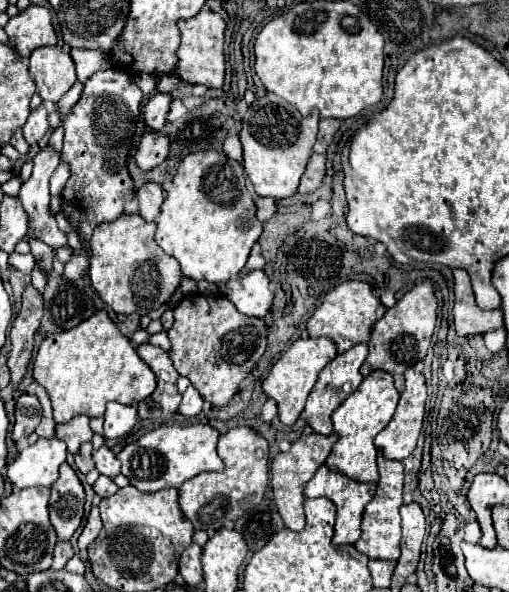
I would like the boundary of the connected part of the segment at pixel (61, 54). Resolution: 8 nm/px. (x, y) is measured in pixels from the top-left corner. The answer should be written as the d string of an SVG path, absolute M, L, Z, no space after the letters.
M59 46L37 48L29 56L29 72L43 102L57 102L75 84L75 64Z

